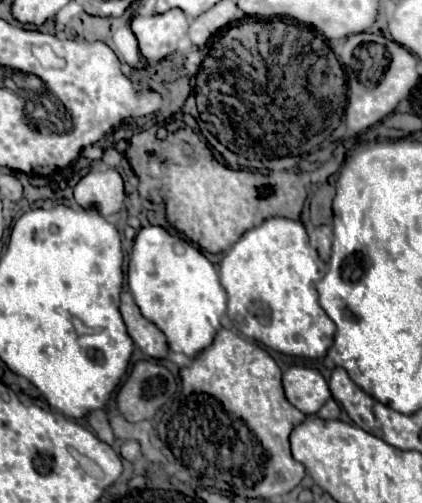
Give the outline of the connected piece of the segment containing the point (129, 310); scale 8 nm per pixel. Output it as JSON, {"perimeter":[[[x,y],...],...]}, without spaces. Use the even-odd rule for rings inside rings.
{"perimeter":[[[121,292],[121,308],[119,310],[123,314],[129,336],[141,348],[141,352],[151,358],[165,358],[169,352],[165,334],[153,322],[143,318],[143,314],[139,312],[139,308],[129,292]]]}

